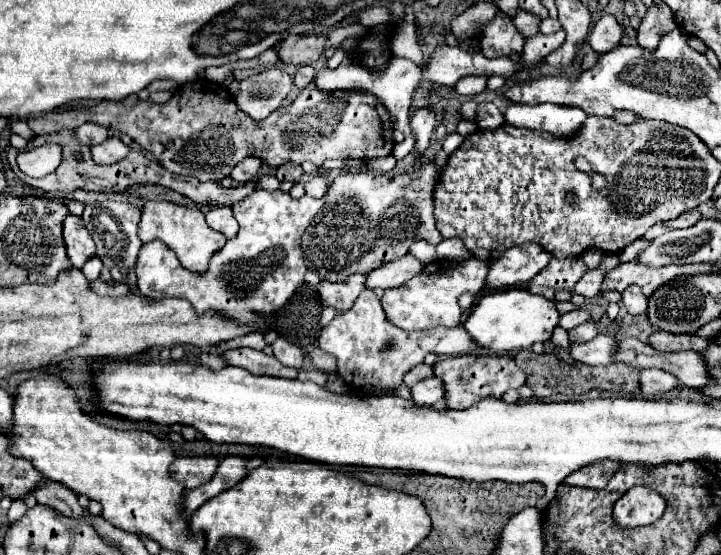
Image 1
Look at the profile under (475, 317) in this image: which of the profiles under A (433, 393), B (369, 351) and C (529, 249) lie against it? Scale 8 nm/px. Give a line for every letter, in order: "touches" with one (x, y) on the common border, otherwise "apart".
A: apart
B: touches (468, 333)
C: touches (503, 289)

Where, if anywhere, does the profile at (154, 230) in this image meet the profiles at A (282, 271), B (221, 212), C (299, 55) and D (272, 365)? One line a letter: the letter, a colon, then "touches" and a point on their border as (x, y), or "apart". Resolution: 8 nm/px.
A: touches (179, 260)
B: touches (213, 228)
C: apart
D: apart

